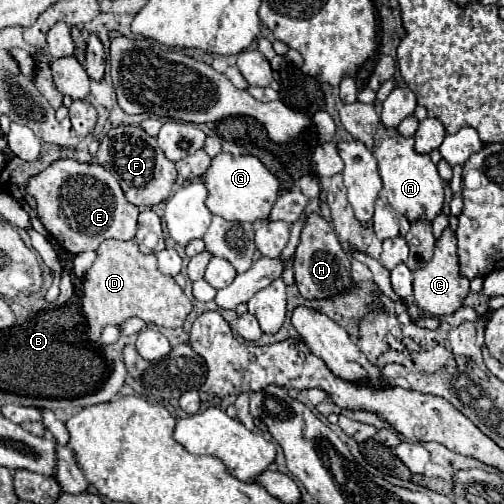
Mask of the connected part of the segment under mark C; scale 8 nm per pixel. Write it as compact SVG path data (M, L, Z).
M445 229L435 243L433 259L413 273L413 297L417 305L429 315L451 315L463 307L465 297L469 295L469 279L461 277L457 261L457 239L451 229Z

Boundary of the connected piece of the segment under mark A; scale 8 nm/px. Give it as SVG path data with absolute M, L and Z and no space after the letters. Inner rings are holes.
M379 125L375 133L375 159L379 161L379 173L383 179L383 195L387 197L389 205L403 217L407 217L409 223L413 221L433 221L445 201L443 193L443 179L437 173L435 163L429 159L429 155L419 155L413 149L415 139L403 137L397 133L397 129L385 129Z

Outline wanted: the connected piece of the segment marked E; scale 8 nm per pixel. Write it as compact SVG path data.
M57 159L27 181L27 193L37 201L39 221L69 253L95 251L105 239L129 241L135 237L139 207L131 205L119 181L97 163Z

